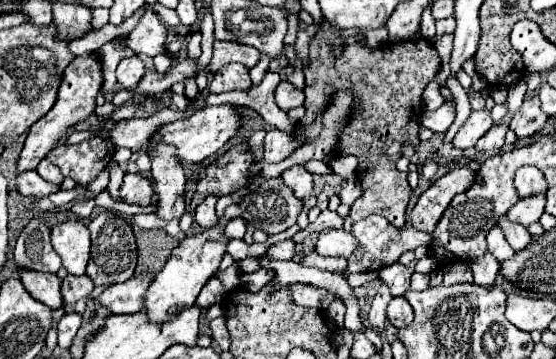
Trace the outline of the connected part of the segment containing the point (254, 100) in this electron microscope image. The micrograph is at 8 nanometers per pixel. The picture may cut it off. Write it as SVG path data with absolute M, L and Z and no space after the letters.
M269 71L259 87L251 87L249 91L239 91L239 93L237 91L219 93L219 95L209 93L205 97L205 105L225 105L225 103L247 105L247 107L253 107L271 127L281 129L283 133L293 133L295 121L287 113L283 113L273 99L273 93L275 93L273 89L279 85L279 81L281 81L281 75Z

